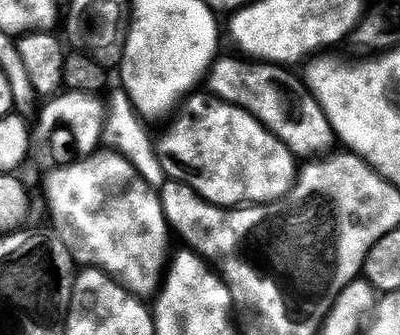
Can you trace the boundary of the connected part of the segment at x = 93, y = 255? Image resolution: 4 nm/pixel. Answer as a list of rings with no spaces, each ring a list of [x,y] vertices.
[[[114,153],[89,155],[84,159],[76,160],[73,164],[53,170],[55,171],[50,175],[45,189],[49,192],[58,215],[69,224],[70,231],[77,236],[77,245],[81,248],[84,264],[105,270],[138,297],[152,298],[163,284],[163,278],[167,272],[166,258],[171,253],[169,220],[163,215],[158,190],[141,177],[139,171],[127,158]]]

